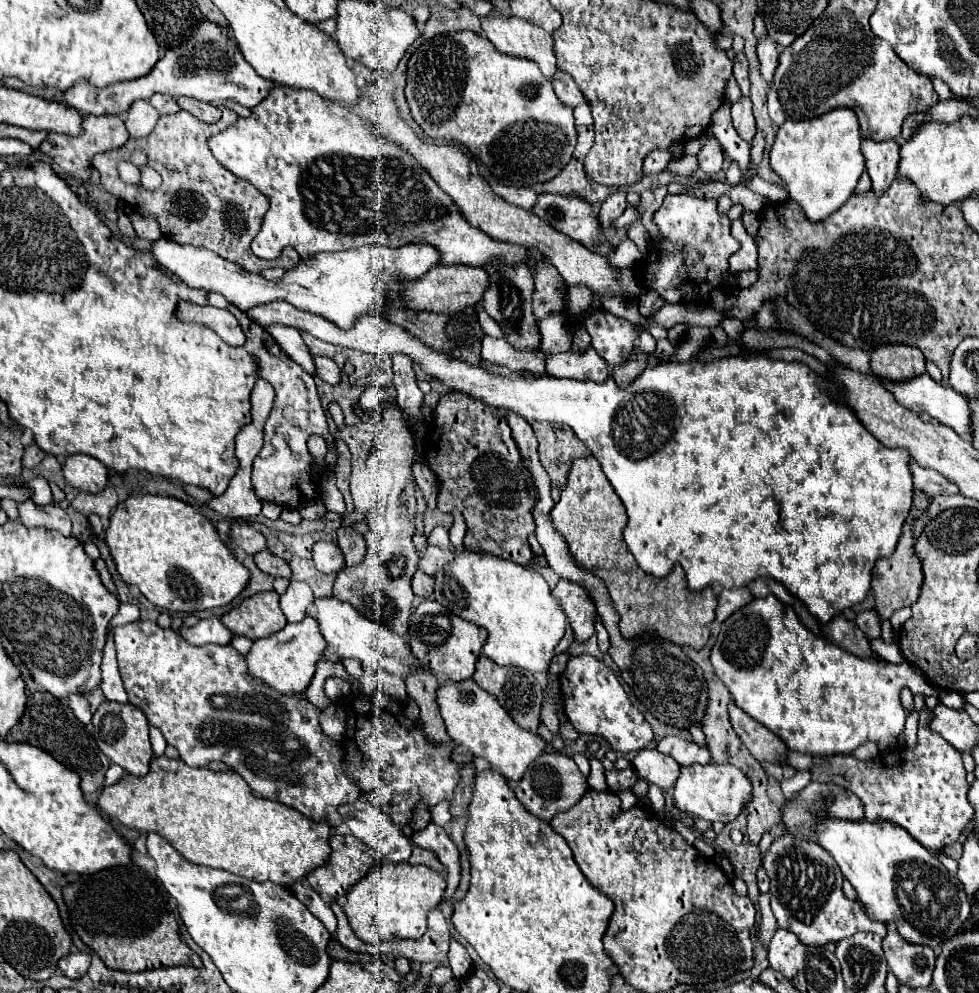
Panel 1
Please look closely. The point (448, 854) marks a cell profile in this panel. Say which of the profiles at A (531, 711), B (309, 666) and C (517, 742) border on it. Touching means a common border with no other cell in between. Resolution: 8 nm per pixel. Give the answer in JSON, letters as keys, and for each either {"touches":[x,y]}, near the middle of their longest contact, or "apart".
{"A":"apart","B":"apart","C":"apart"}

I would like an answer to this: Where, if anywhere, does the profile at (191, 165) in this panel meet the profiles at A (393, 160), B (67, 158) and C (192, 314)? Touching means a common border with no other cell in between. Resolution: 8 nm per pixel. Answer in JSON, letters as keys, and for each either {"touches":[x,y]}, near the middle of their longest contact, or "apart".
{"A":{"touches":[257,189]},"B":{"touches":[107,150]},"C":"apart"}

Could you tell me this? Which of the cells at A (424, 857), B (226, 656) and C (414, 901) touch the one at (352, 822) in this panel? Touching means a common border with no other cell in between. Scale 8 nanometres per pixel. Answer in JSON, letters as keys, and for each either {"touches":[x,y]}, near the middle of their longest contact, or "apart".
{"A":{"touches":[411,853]},"B":{"touches":[344,803]},"C":{"touches":[393,862]}}

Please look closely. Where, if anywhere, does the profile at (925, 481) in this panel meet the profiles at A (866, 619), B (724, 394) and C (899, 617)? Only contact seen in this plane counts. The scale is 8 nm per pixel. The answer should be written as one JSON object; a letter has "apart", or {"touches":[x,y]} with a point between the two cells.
{"A":"apart","B":{"touches":[912,475]},"C":"apart"}

